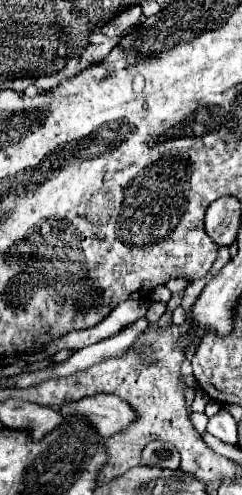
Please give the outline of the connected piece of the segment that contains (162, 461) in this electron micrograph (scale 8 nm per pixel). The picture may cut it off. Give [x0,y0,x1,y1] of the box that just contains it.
[142,441,180,469]

